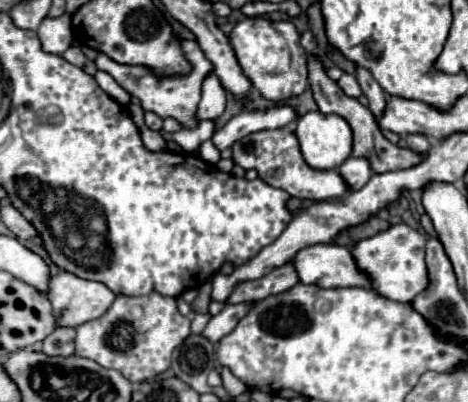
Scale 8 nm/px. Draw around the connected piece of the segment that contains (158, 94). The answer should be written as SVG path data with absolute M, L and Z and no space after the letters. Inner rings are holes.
M181 40L181 48L187 56L187 60L193 64L193 72L189 76L181 76L181 78L163 78L163 80L157 80L153 76L153 72L149 68L143 68L143 66L125 66L125 64L117 64L113 62L109 56L103 56L99 54L95 58L95 66L107 74L111 74L115 78L115 82L125 88L131 96L139 98L141 100L141 106L143 110L151 110L155 114L159 114L161 118L177 118L183 126L191 128L197 124L197 118L195 118L195 110L197 110L197 104L201 100L201 82L203 78L209 74L209 70L213 68L211 62L207 60L205 52L199 48L199 44L195 40Z

